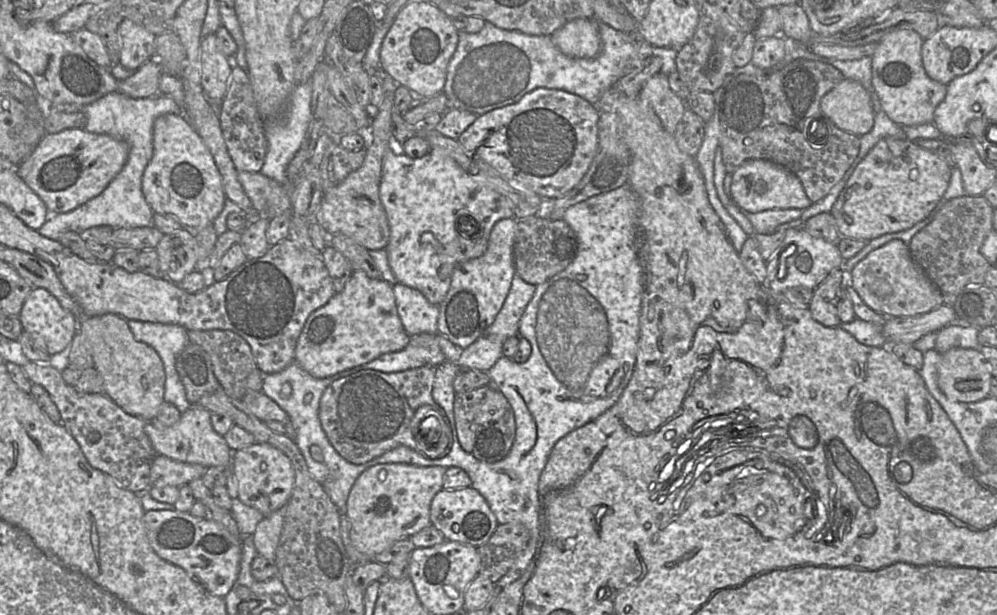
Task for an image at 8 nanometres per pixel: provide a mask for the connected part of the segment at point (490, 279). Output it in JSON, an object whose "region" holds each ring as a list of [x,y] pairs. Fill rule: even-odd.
{"region":[[[510,217],[498,221],[492,228],[487,250],[478,258],[456,267],[449,291],[439,305],[437,334],[465,349],[475,342],[495,320],[509,293],[516,275],[513,262],[513,244],[518,220]]]}

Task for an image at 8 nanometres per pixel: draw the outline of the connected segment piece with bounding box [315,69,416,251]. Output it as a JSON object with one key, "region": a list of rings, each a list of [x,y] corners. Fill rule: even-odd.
{"region":[[[382,69],[373,70],[372,75],[383,86],[383,99],[374,108],[375,114],[370,124],[369,143],[365,147],[366,155],[363,164],[337,186],[323,194],[320,206],[315,213],[319,226],[327,233],[346,235],[369,251],[385,249],[390,236],[387,216],[379,198],[379,184],[384,155],[388,150],[392,135],[391,108],[392,113],[398,114],[403,111],[405,114],[416,95],[408,88],[399,86],[399,83]]]}

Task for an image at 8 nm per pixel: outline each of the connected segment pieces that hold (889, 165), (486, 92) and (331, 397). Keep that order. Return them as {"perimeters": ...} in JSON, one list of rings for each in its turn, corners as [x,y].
{"perimeters":[[[[882,139],[857,165],[830,213],[842,237],[871,241],[913,227],[935,211],[951,178],[952,168],[914,141]]],[[[594,15],[592,18],[597,20],[598,22],[598,28],[599,28],[599,33],[602,41],[602,50],[600,54],[593,58],[593,59],[584,59],[584,58],[574,58],[565,55],[562,53],[556,45],[552,42],[552,39],[550,35],[528,35],[524,34],[519,31],[515,30],[505,30],[496,27],[492,23],[486,22],[484,27],[481,29],[481,31],[477,33],[466,33],[464,31],[459,31],[458,33],[458,44],[457,48],[452,56],[452,58],[449,61],[448,67],[447,67],[447,73],[446,73],[446,81],[442,90],[442,93],[447,97],[448,102],[449,102],[449,107],[451,109],[457,109],[457,110],[465,110],[471,113],[475,113],[477,115],[481,115],[484,113],[487,113],[489,111],[492,111],[497,108],[501,108],[510,104],[513,104],[517,101],[519,101],[525,94],[531,92],[532,90],[536,88],[549,88],[549,89],[559,89],[559,90],[564,90],[570,93],[573,93],[575,95],[578,95],[588,102],[592,104],[597,104],[599,98],[601,95],[608,89],[610,88],[619,78],[621,78],[623,75],[627,74],[627,72],[630,72],[633,70],[632,68],[632,63],[634,60],[638,60],[639,58],[646,58],[646,57],[658,57],[661,59],[661,69],[660,73],[664,75],[669,75],[671,72],[674,71],[675,69],[675,58],[677,54],[677,49],[676,48],[664,48],[664,47],[654,47],[643,40],[639,39],[638,37],[635,37],[632,34],[628,34],[625,32],[618,31],[609,25],[602,23],[597,19],[597,17]]],[[[428,365],[392,373],[361,370],[332,382],[320,398],[318,418],[333,448],[356,465],[401,445],[423,451],[425,439],[413,434],[411,421],[421,406],[439,407],[432,397],[435,372],[436,366]]]]}

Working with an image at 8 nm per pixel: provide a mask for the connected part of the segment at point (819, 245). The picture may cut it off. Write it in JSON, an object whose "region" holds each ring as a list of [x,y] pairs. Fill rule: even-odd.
{"region":[[[789,228],[785,231],[783,246],[767,260],[764,285],[776,295],[781,295],[784,291],[796,287],[813,290],[833,270],[842,268],[845,261],[835,243],[812,236],[803,228]]]}

